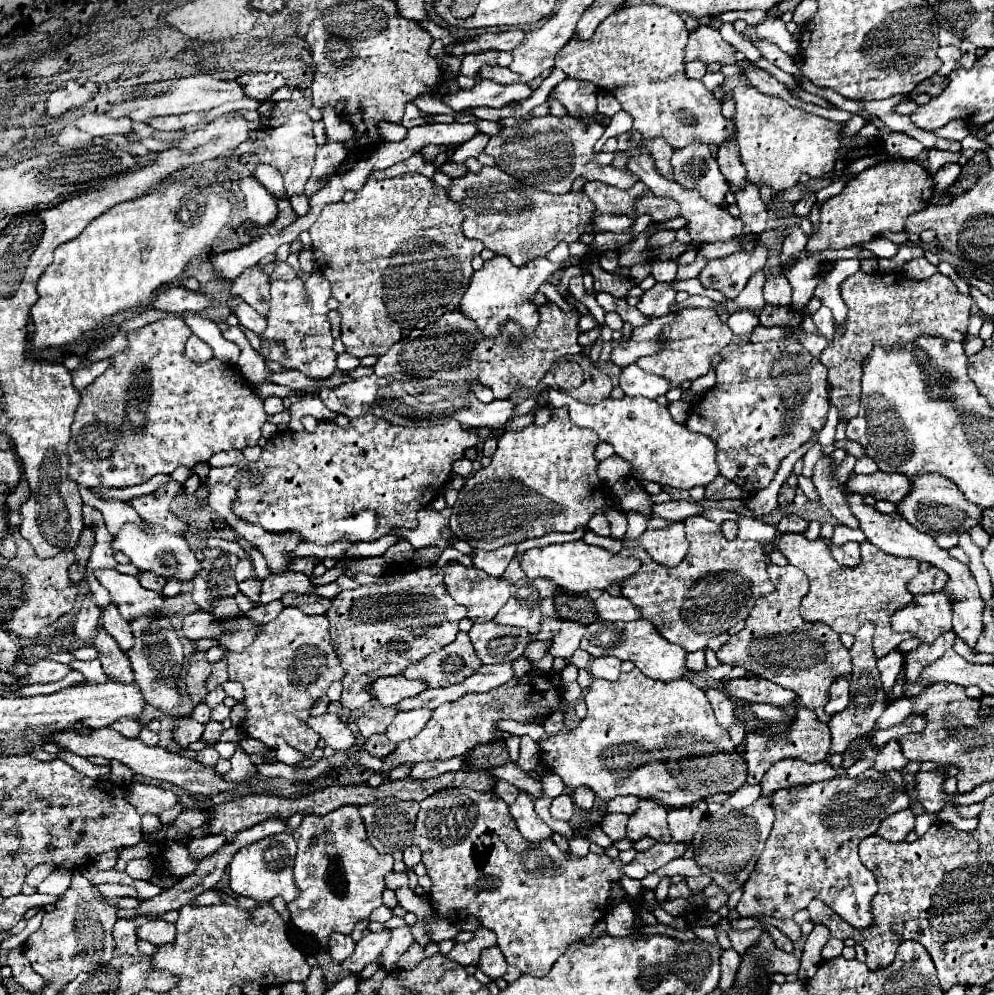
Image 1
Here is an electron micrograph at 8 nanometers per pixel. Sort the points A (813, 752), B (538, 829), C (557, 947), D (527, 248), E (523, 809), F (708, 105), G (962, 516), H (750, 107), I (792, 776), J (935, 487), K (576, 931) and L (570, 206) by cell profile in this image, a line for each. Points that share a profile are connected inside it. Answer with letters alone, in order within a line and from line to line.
A
B E
C K
D L
F
G J
H
I

